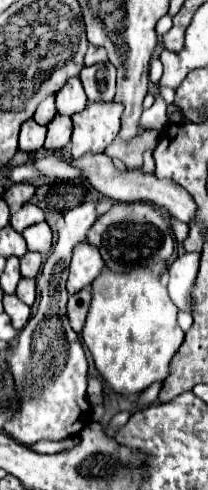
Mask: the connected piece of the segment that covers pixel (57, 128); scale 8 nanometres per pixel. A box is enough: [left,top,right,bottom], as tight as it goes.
[44,114,72,152]

